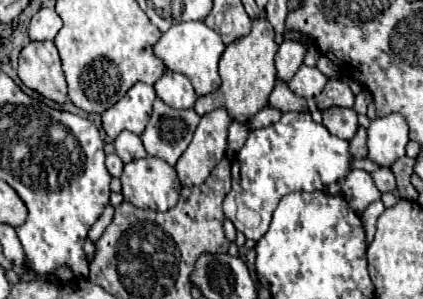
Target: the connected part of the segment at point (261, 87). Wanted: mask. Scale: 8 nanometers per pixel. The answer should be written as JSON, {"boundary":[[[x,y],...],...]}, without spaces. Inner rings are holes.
{"boundary":[[[256,19],[248,35],[238,37],[224,49],[218,63],[222,85],[214,93],[198,97],[194,111],[198,115],[204,115],[222,107],[228,111],[230,119],[236,119],[236,121],[248,121],[250,117],[254,117],[262,107],[268,105],[268,95],[276,81],[276,67],[274,67],[276,51],[278,51],[278,45],[274,41],[272,25],[266,19]]]}

